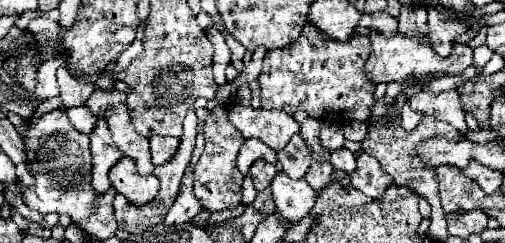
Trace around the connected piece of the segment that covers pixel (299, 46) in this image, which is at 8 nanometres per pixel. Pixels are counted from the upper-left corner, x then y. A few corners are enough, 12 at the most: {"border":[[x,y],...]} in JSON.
{"border":[[309,22],[265,56],[261,108],[367,120],[369,38]]}

